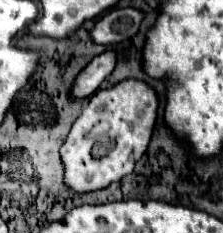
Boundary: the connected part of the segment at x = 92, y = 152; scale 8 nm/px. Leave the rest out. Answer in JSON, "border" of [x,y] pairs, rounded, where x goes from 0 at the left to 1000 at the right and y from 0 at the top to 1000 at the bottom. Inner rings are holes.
{"border":[[[561,343],[489,386],[426,395],[399,421],[399,446],[372,464],[372,481],[336,515],[309,584],[291,592],[291,609],[265,644],[283,721],[291,721],[291,747],[283,747],[291,798],[336,815],[345,833],[390,833],[390,824],[462,815],[489,790],[534,781],[552,755],[587,747],[614,687],[641,670],[641,652],[668,627],[677,567],[686,567],[686,541],[704,515],[704,455],[713,455],[704,403],[650,352],[623,352],[623,343]]]}

